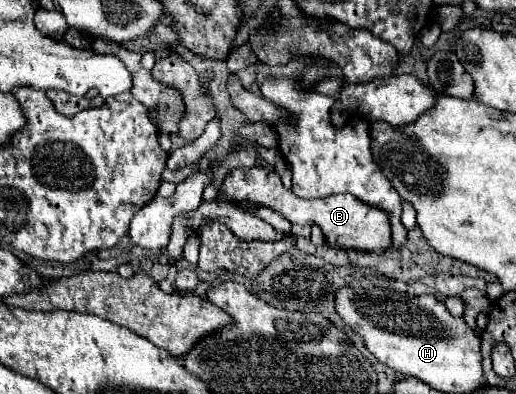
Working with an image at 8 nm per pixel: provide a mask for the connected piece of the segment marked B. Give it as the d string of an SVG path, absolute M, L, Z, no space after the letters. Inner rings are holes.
M253 166L253 168L237 168L229 172L223 178L223 184L217 192L219 202L253 202L255 206L261 208L271 208L273 212L281 214L287 218L291 224L299 226L319 226L323 232L323 238L331 248L337 250L351 250L353 246L365 246L367 250L387 250L391 244L391 228L389 228L389 218L383 210L369 208L361 200L349 196L349 194L337 194L337 196L327 196L327 198L317 198L317 200L303 200L297 198L291 190L287 190L277 172L265 170L263 166Z

